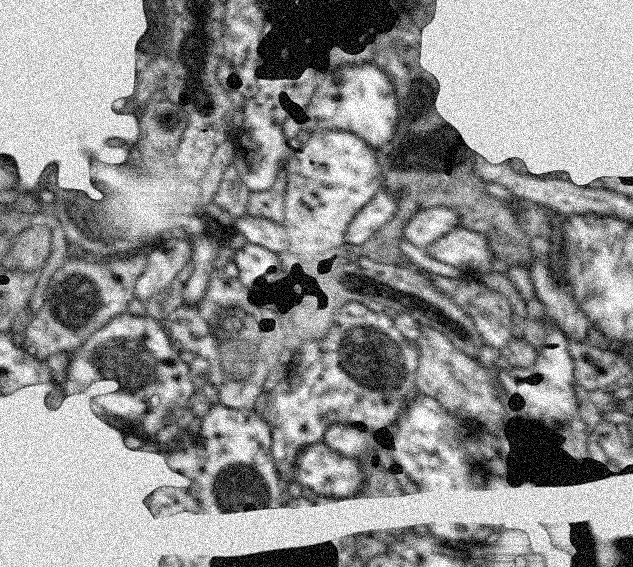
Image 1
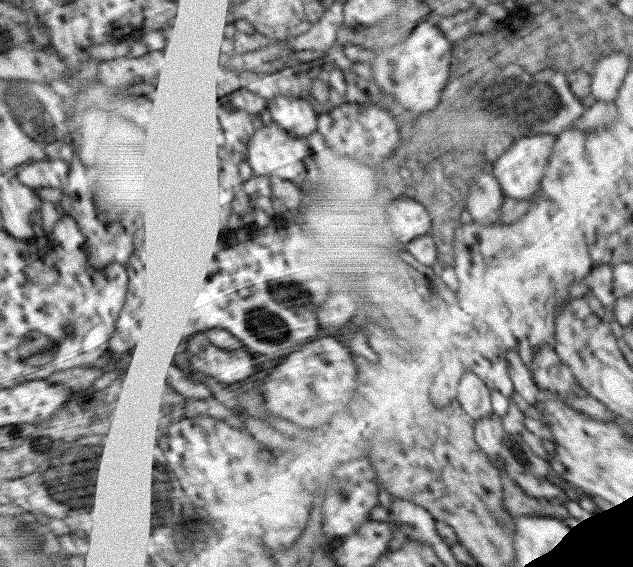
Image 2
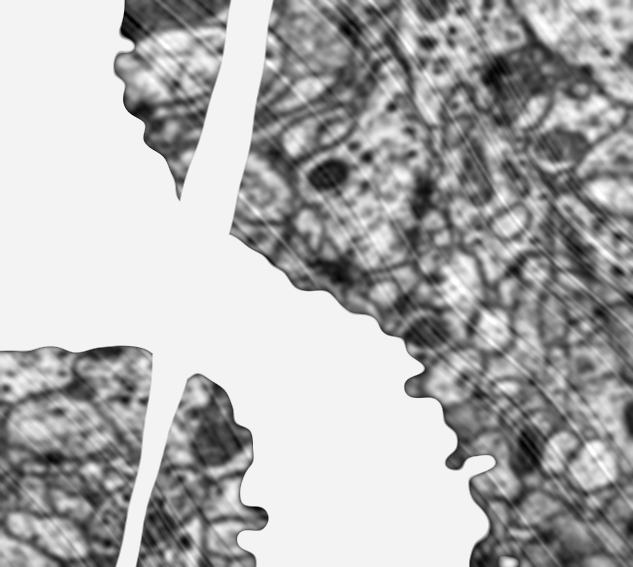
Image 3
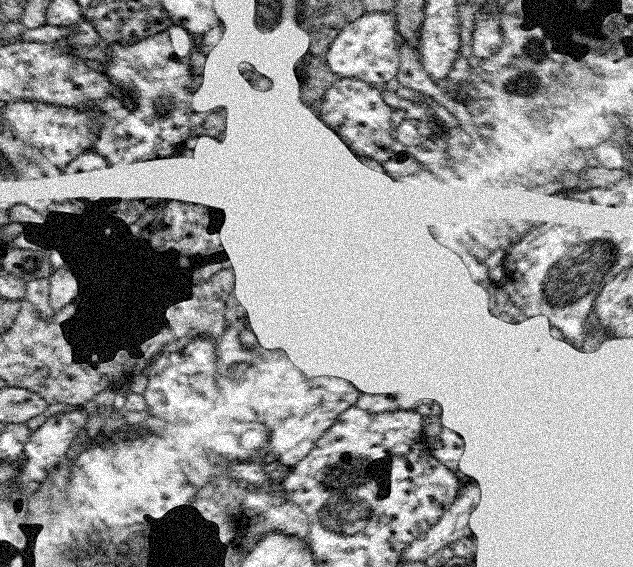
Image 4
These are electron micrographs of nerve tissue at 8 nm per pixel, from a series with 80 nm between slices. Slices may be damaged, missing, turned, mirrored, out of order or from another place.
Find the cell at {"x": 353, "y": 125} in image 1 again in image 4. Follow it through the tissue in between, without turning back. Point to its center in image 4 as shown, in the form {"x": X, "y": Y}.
{"x": 365, "y": 49}

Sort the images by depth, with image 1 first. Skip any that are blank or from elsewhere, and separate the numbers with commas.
1, 4, 2, 3

